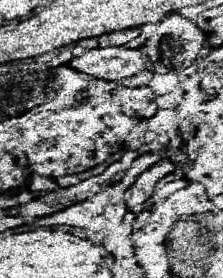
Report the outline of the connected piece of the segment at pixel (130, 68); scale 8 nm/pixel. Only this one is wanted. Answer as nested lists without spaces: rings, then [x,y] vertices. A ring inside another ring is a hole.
[[[126,45],[114,47],[92,47],[78,55],[70,63],[76,71],[108,81],[124,81],[130,75],[136,75],[146,67],[146,57],[138,49]]]

